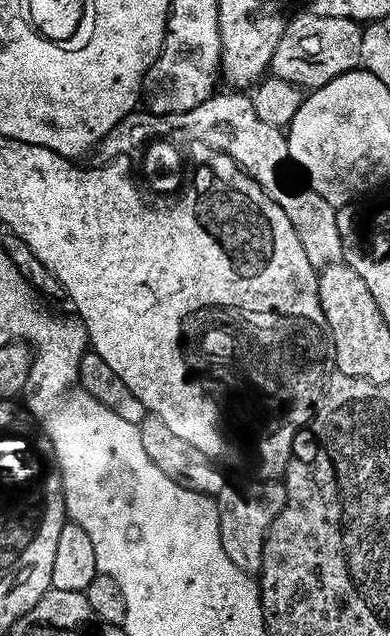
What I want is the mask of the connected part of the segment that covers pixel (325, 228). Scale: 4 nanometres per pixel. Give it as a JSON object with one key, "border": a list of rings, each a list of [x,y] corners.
{"border":[[[214,92],[203,104],[199,104],[182,114],[150,114],[134,112],[123,116],[102,142],[95,147],[96,161],[104,164],[114,162],[117,158],[133,156],[154,140],[172,139],[181,144],[186,138],[189,144],[202,142],[235,160],[250,178],[256,180],[259,188],[283,212],[287,212],[287,220],[295,228],[299,236],[299,244],[303,244],[303,252],[307,252],[307,260],[315,268],[327,266],[331,262],[342,261],[341,241],[339,240],[339,224],[337,210],[319,192],[310,190],[308,185],[296,182],[285,171],[290,165],[289,139],[286,131],[280,126],[272,126],[259,116],[255,116],[252,97],[245,92]]]}

